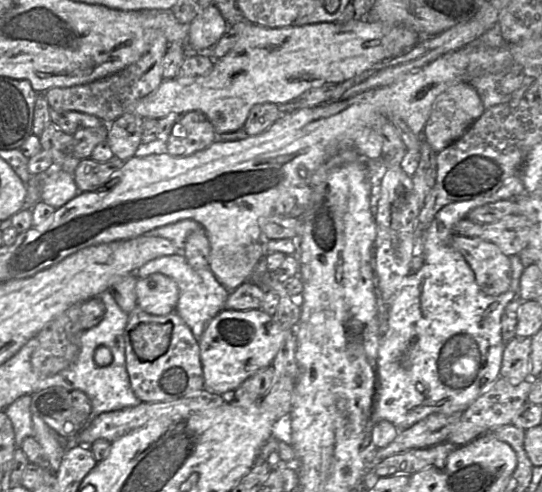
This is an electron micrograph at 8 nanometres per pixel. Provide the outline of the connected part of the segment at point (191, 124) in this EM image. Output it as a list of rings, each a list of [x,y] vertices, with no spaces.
[[[191,111],[173,126],[163,146],[164,150],[176,157],[199,152],[217,139],[217,133],[209,119],[200,111]]]

